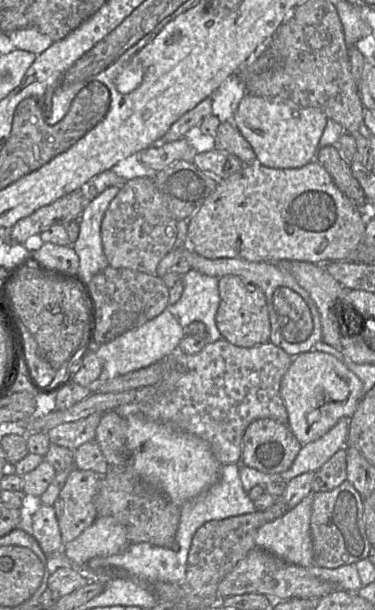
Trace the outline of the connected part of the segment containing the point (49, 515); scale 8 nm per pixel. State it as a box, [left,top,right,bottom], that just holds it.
[29,504,63,556]

